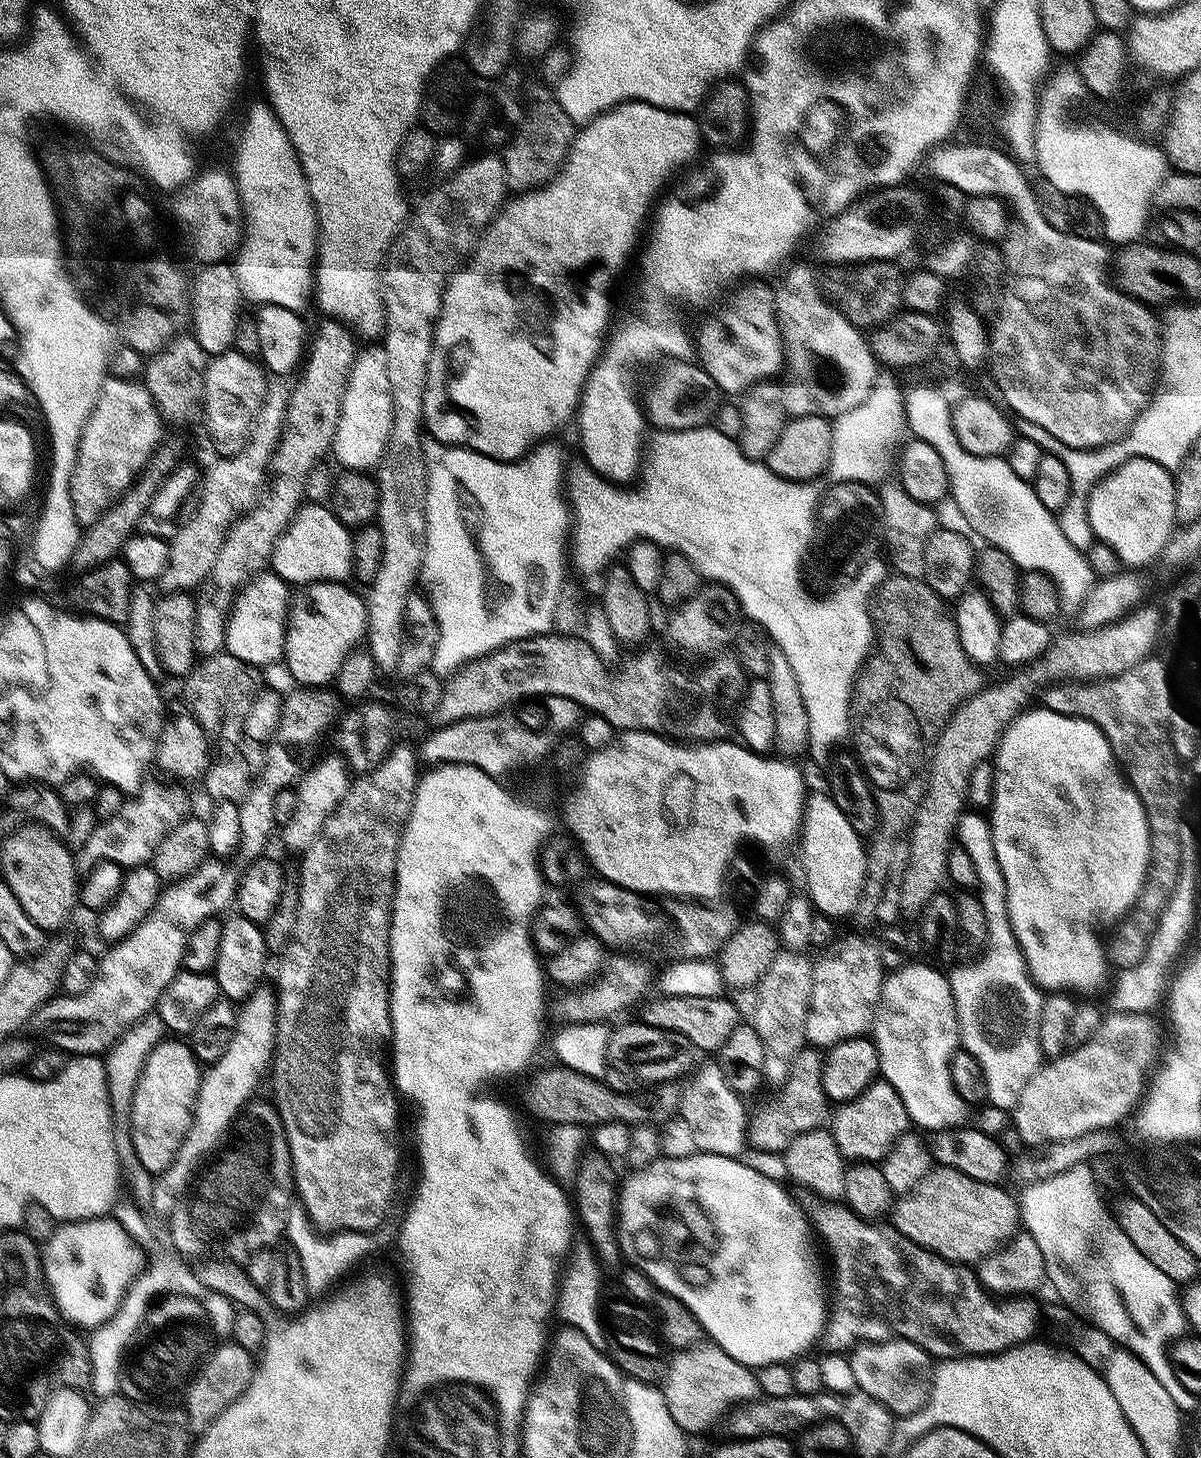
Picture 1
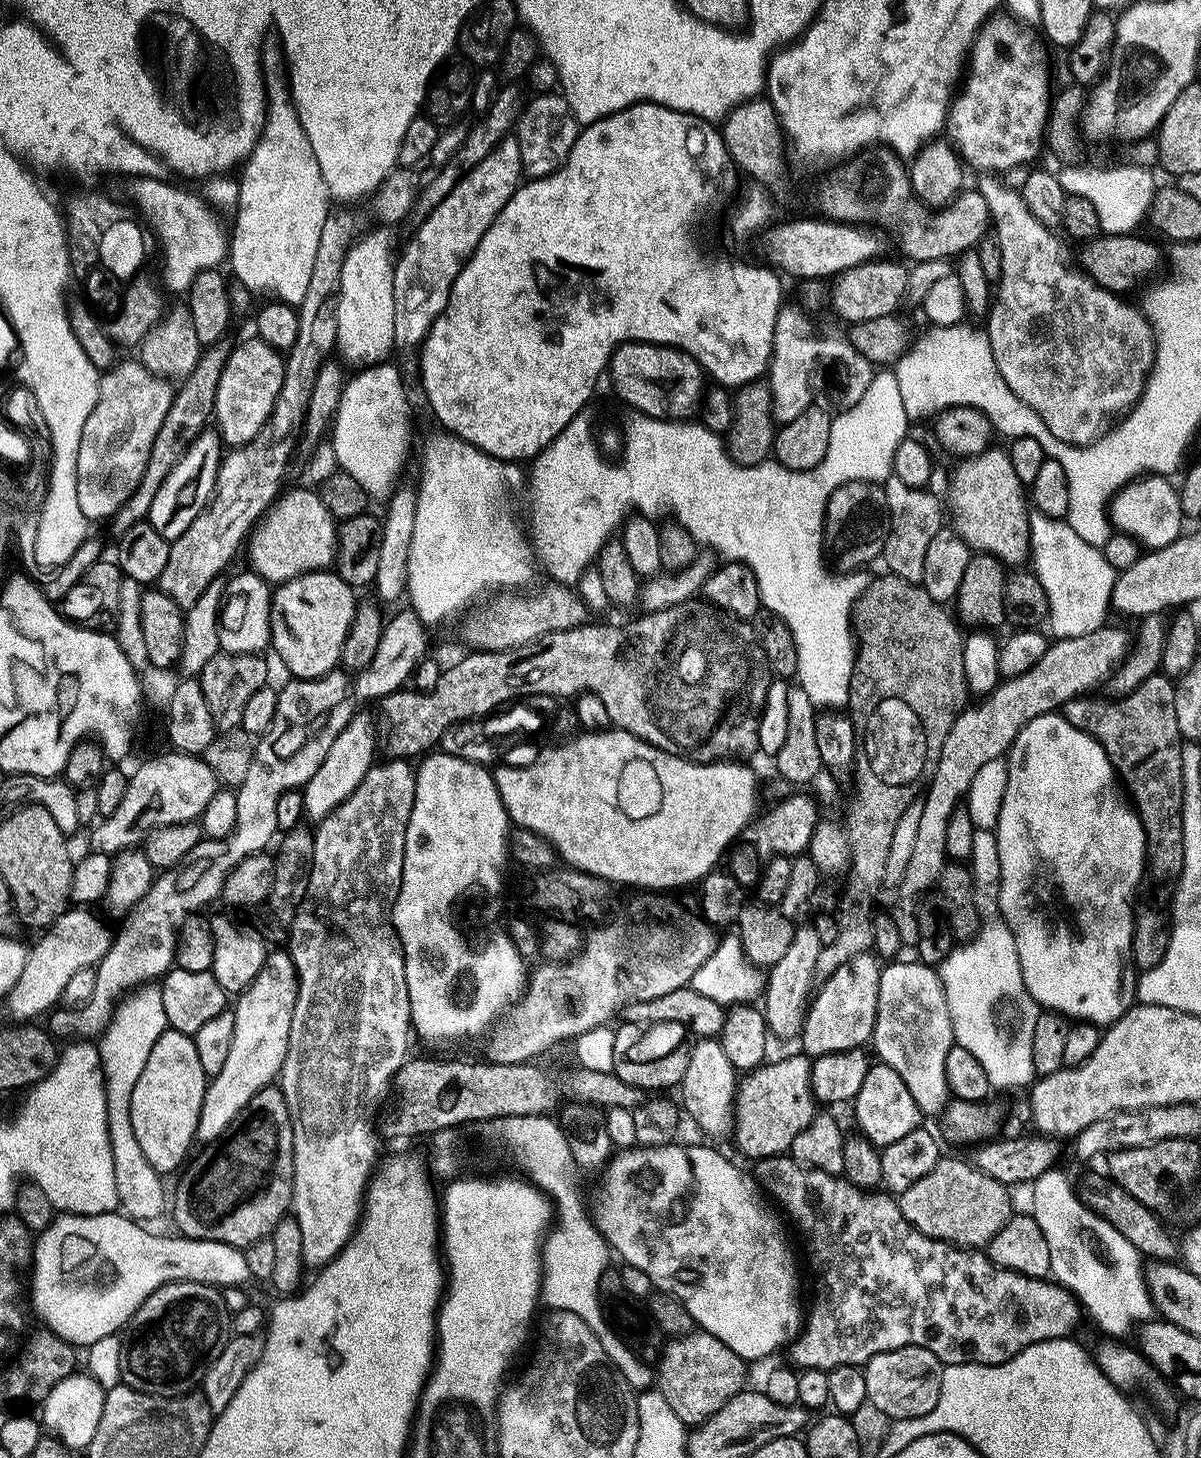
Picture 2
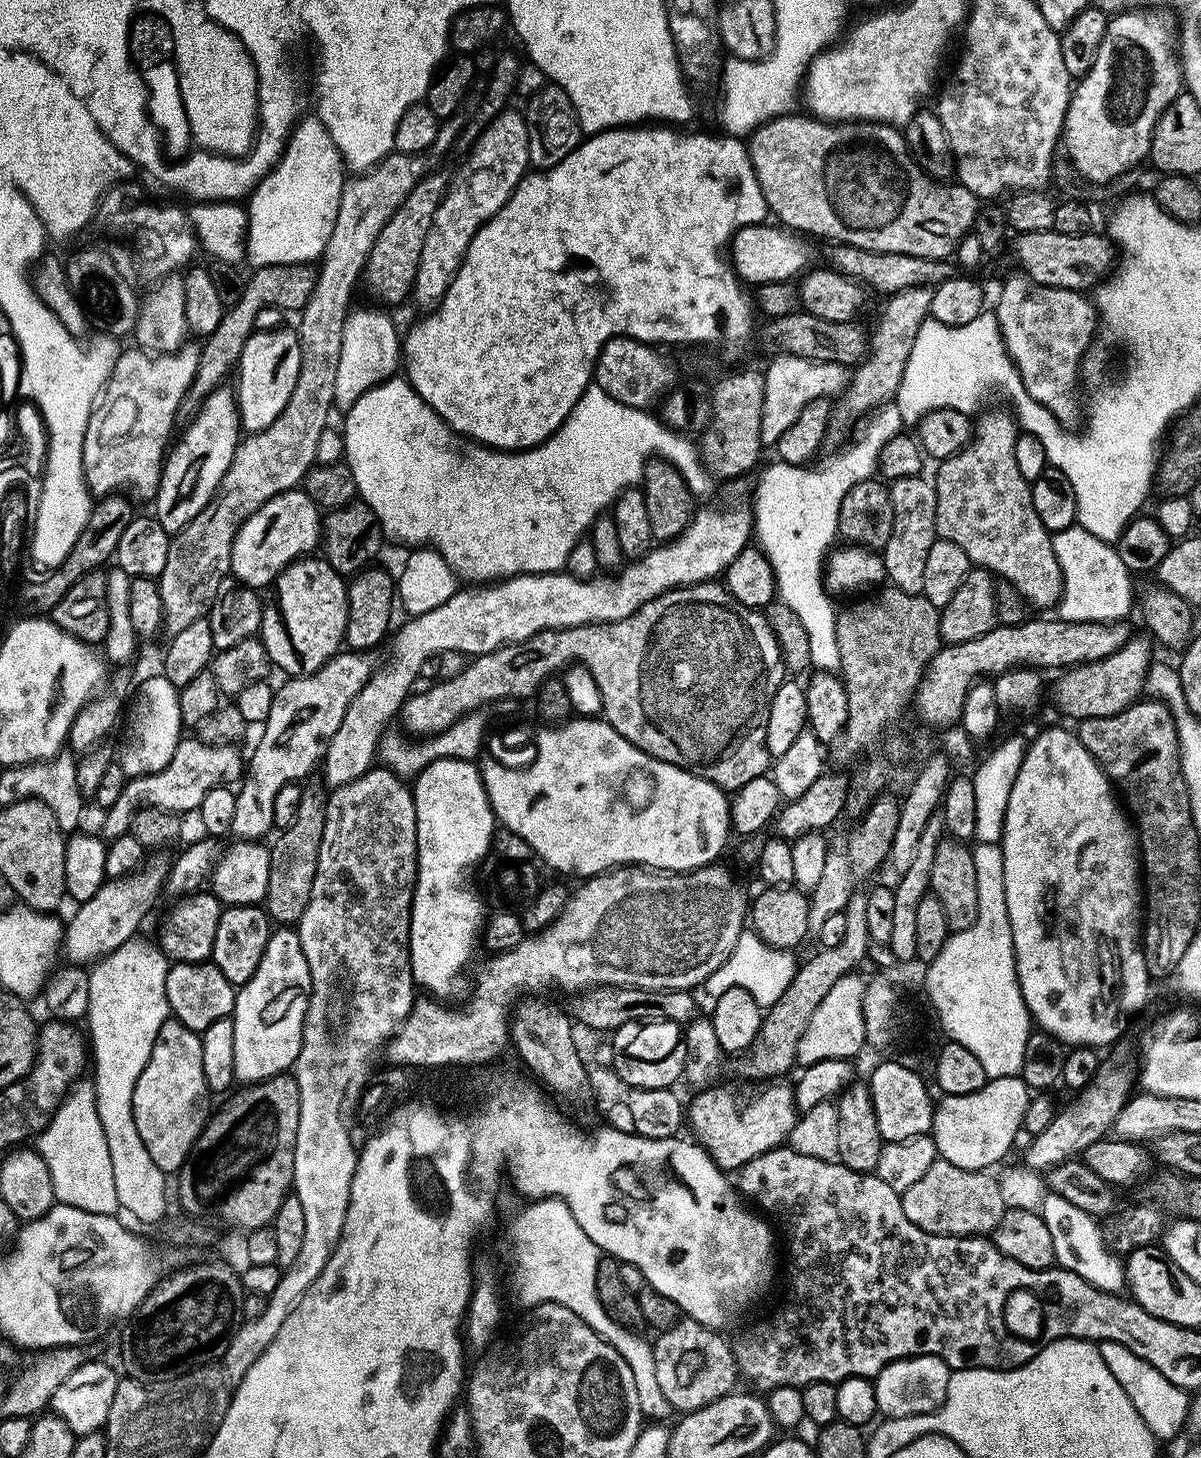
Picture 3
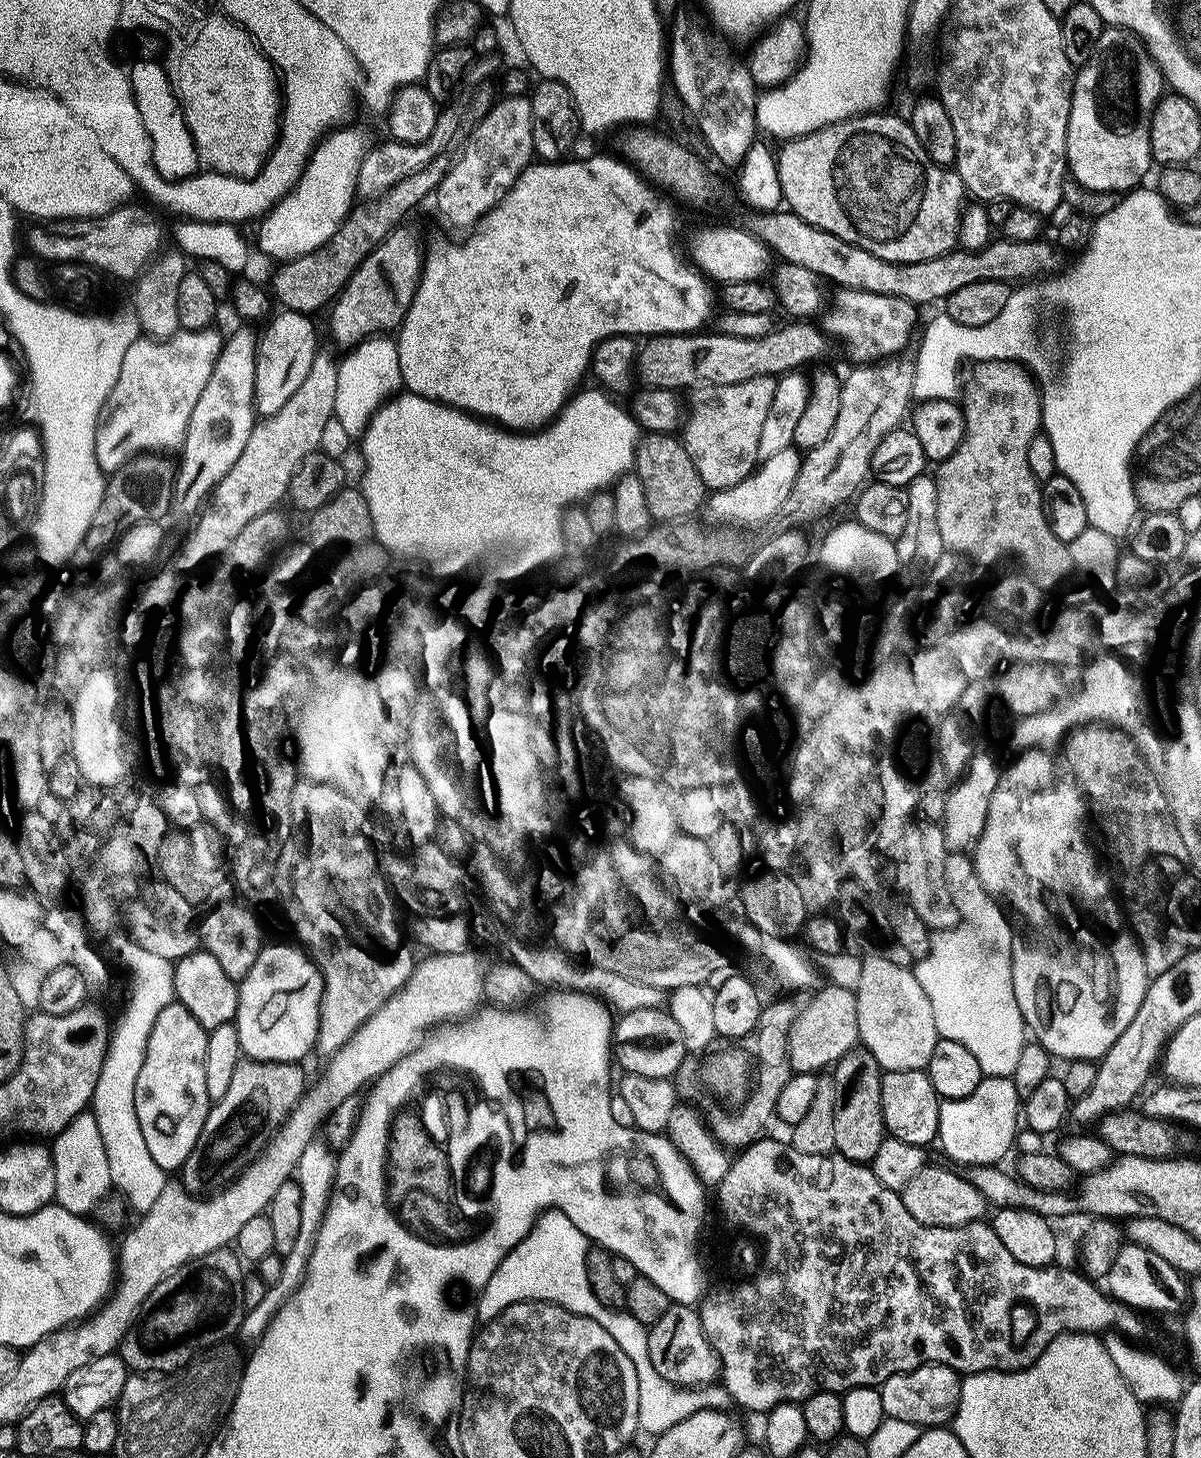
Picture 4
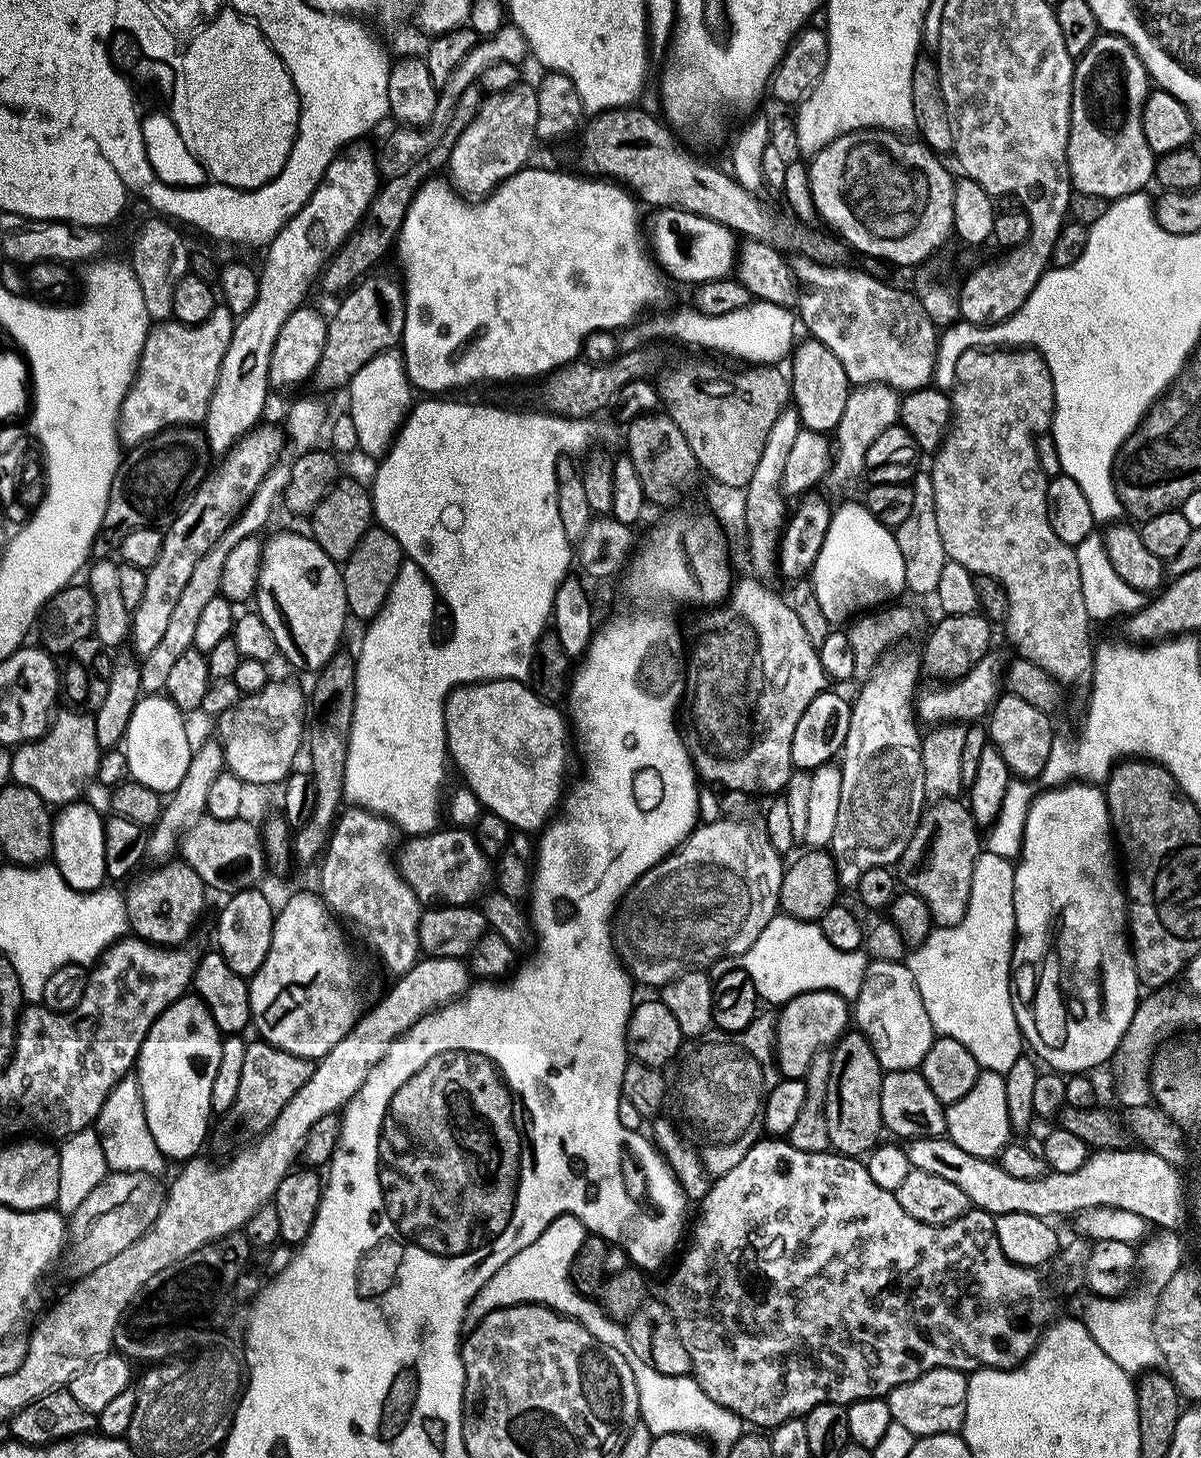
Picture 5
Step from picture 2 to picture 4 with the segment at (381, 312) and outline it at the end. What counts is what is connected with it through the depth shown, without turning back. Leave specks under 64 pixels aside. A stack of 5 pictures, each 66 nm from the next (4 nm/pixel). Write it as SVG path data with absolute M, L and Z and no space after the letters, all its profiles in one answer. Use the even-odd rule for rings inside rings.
M373 338L347 353L338 374L338 402L335 417L346 426L352 437L361 437L375 421L377 412L389 400L401 395L404 375L400 365L400 345L392 338Z

